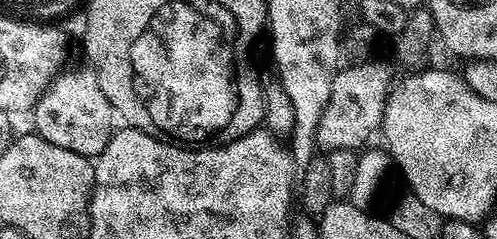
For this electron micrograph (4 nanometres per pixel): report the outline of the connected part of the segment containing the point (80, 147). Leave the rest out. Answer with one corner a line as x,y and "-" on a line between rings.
88,76
57,77
51,88
41,96
35,108
31,109
32,124
35,135
46,138
54,146
62,146
62,150
74,150
74,154
82,154
95,158
106,150
108,140
114,131
114,113
110,102
96,85
95,79

